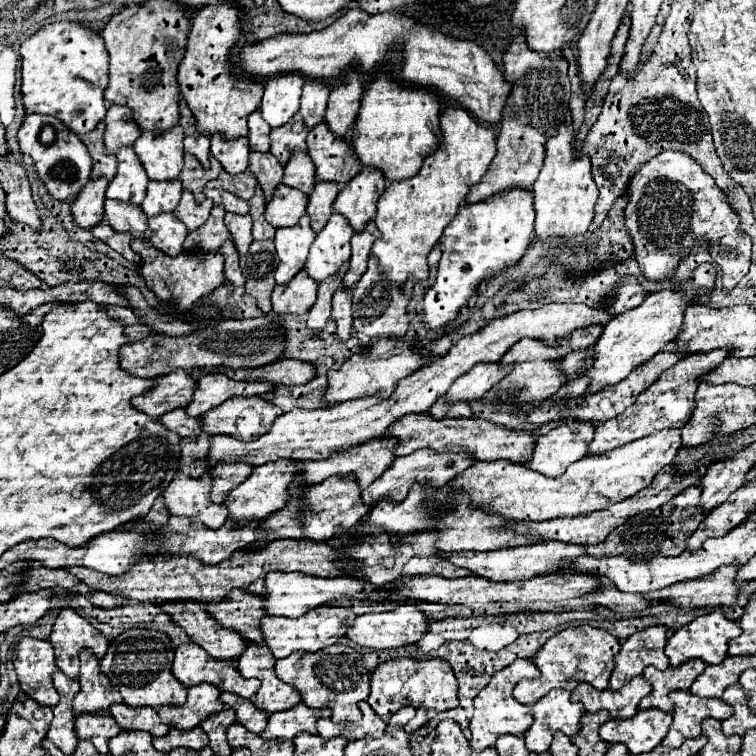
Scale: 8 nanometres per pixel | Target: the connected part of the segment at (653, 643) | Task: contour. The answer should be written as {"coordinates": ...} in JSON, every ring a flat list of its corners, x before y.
{"coordinates":[[650,626,626,638,622,642,622,650,616,656,616,668,610,676,610,688,618,690,634,676,640,676,642,670,654,664,658,670,668,668,668,658,664,654,666,646,666,628,664,626]]}

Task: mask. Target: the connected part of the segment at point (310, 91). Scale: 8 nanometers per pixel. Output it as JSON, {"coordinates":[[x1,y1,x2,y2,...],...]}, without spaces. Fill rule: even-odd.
{"coordinates":[[308,80,304,84,302,100,300,100,300,116,304,118,306,128,314,128,324,120,328,94,330,94,330,88,320,80]]}

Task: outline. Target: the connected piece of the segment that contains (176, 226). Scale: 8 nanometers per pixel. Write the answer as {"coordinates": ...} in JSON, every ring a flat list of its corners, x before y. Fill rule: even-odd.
{"coordinates":[[170,212,170,214,158,214,148,220,148,230,144,236,164,254,178,256,182,252,182,242,188,236,186,226]]}

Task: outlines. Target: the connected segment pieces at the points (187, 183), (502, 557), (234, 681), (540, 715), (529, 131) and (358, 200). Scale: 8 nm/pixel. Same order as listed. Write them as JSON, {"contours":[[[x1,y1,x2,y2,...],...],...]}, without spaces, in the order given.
{"contours":[[[184,154,184,168,180,172,180,182,184,190,190,190,194,194,194,198,198,200,198,204,206,198,202,194,204,186,206,186,206,170,202,168,202,164,198,162,196,156,192,154]],[[536,542,516,548,502,548,492,552,438,552,438,556,448,558,452,564,470,570,474,576,482,576,492,582,516,582,516,580,528,580,532,576,540,576,546,572,558,572,558,560,574,560,578,556,586,554,586,548,576,544,558,544,558,542]],[[194,642,176,648,172,672,188,688,208,682,218,686,222,692,232,692,242,698,252,698,260,688,260,680,242,678,234,660,216,660]],[[552,690,534,706,534,724,526,730,526,748,532,752,546,752,550,748,554,732,562,730,566,736,574,736,580,728,580,716,586,712,582,704,570,702,570,692]],[[516,34,504,50,504,80,512,84,506,100,502,126,498,134,498,152,482,180,470,188,466,202,486,200,506,188,530,188,544,164,544,142,558,132,558,126,570,118,570,80,568,62,562,56,538,54,526,46,524,34]],[[362,168,358,176,340,190,334,210,346,216,356,232,362,230,364,224,376,216,376,204,384,192,384,182,386,178,378,168]]]}

